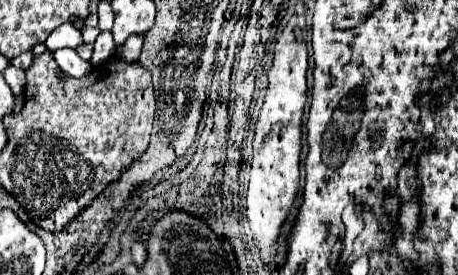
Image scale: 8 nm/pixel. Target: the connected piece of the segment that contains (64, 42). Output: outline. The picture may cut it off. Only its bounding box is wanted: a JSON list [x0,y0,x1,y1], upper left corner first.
[45,22,82,50]

